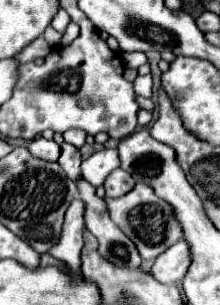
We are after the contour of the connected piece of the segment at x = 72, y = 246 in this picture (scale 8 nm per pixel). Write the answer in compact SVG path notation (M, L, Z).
M74 199L72 205L66 211L66 221L62 227L62 237L58 245L50 249L50 255L64 261L70 271L80 271L80 251L82 251L82 233L86 229L84 223L84 203L80 199Z

